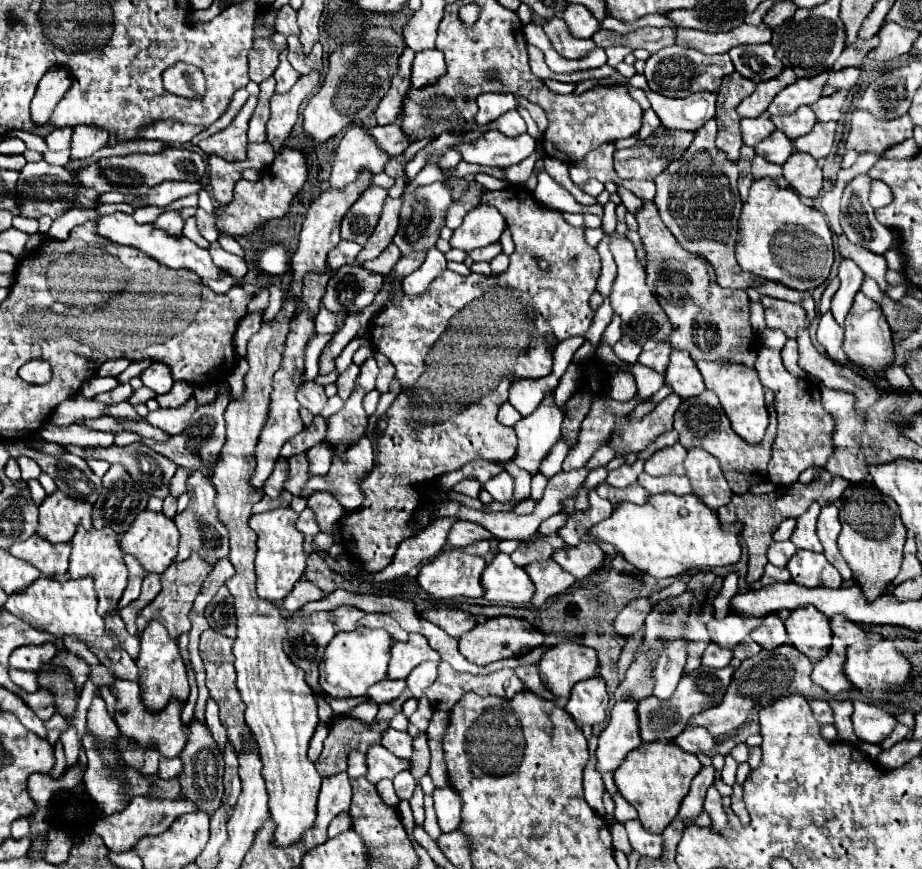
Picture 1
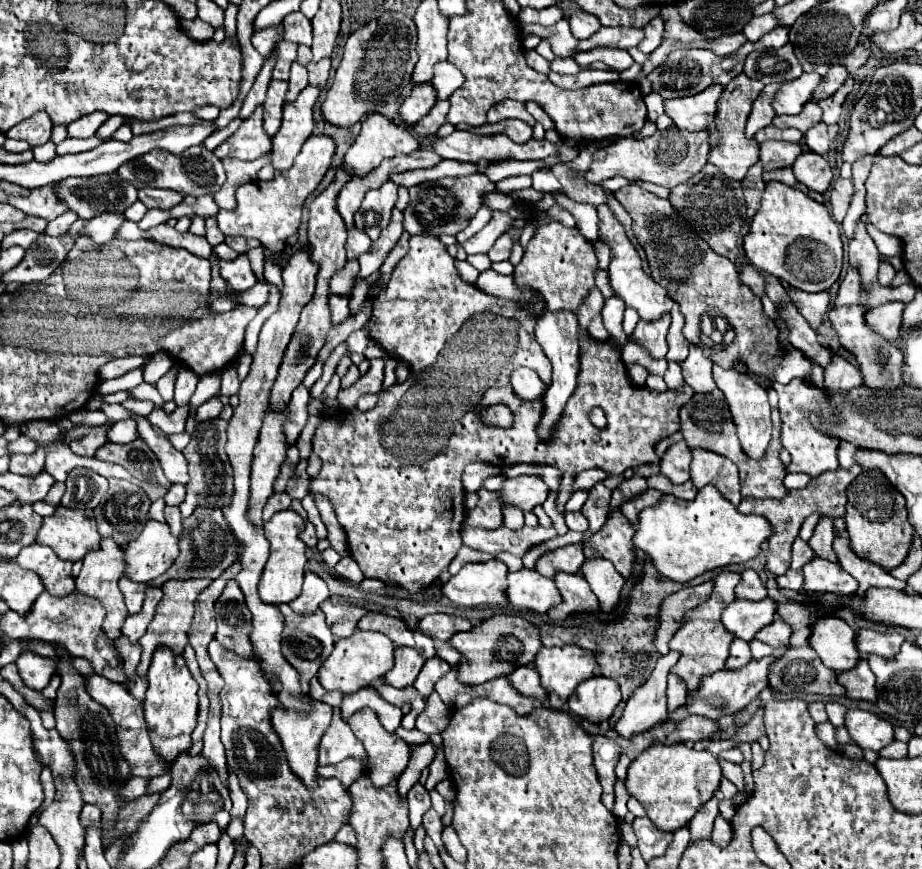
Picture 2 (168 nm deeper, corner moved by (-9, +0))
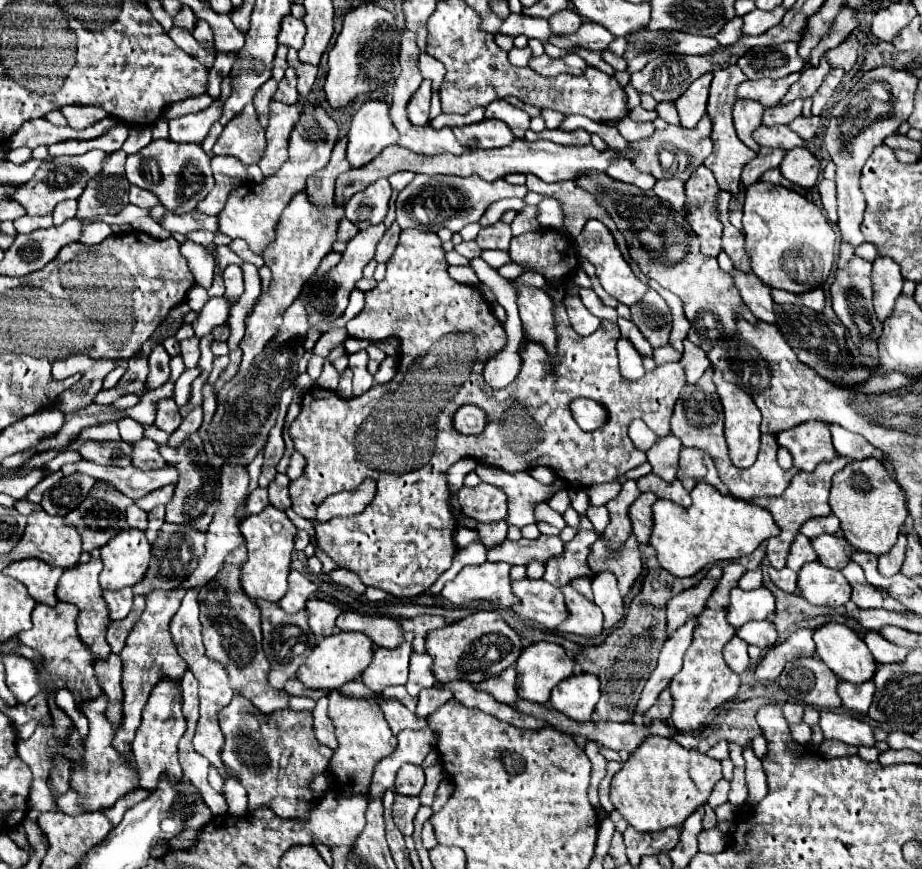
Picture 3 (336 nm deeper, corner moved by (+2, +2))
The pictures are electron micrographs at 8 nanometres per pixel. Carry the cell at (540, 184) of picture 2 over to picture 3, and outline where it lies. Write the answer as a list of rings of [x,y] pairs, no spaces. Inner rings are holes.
[[[527,175],[527,189],[547,197],[553,197],[559,201],[561,211],[563,211],[563,229],[575,239],[585,221],[589,219],[597,219],[601,223],[605,223],[609,227],[611,233],[617,233],[617,227],[613,223],[613,219],[609,217],[609,213],[597,205],[595,197],[579,187],[575,187],[573,181],[560,181],[554,183],[545,183],[535,175]]]

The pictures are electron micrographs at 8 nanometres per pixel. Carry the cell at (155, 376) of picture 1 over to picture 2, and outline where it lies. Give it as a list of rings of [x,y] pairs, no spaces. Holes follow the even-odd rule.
[[[178,367],[176,387],[174,387],[174,401],[178,405],[186,405],[190,401],[190,395],[194,393],[196,383],[198,383],[198,375],[194,375],[192,371],[186,371],[186,367]]]

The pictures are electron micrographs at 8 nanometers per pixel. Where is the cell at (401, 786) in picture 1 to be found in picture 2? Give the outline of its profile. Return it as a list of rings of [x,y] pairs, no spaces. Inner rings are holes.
[[[416,783],[408,791],[406,801],[408,801],[408,809],[410,809],[410,825],[412,825],[412,829],[416,829],[422,823],[422,815],[430,809],[430,795],[420,783]]]

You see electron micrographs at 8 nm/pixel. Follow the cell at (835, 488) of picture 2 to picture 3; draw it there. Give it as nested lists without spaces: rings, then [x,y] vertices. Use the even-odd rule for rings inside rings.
[[[837,455],[833,461],[823,461],[817,465],[815,471],[807,473],[807,471],[799,471],[789,487],[785,489],[783,495],[779,497],[759,497],[759,499],[751,499],[749,503],[755,503],[755,505],[761,505],[765,509],[769,509],[777,521],[777,525],[781,527],[781,535],[777,537],[771,537],[769,539],[769,545],[767,545],[767,559],[769,563],[775,567],[775,569],[783,569],[787,565],[787,555],[789,555],[789,549],[791,549],[791,543],[795,541],[795,535],[799,533],[801,525],[813,517],[827,517],[831,515],[831,507],[827,503],[829,499],[829,485],[831,485],[831,477],[843,469],[845,465],[849,463],[847,457],[841,457]]]

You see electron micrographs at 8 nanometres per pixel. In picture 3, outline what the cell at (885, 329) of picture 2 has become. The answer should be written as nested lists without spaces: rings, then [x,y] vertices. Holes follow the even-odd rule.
[[[879,256],[873,261],[871,281],[873,281],[873,291],[875,291],[873,305],[875,305],[877,319],[885,321],[891,315],[891,309],[895,307],[895,301],[903,287],[899,265],[891,257]]]

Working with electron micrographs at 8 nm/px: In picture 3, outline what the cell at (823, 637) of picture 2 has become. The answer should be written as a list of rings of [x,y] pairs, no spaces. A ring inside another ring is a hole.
[[[825,623],[813,633],[817,655],[841,679],[849,683],[871,681],[877,671],[877,661],[863,639],[841,623]]]

